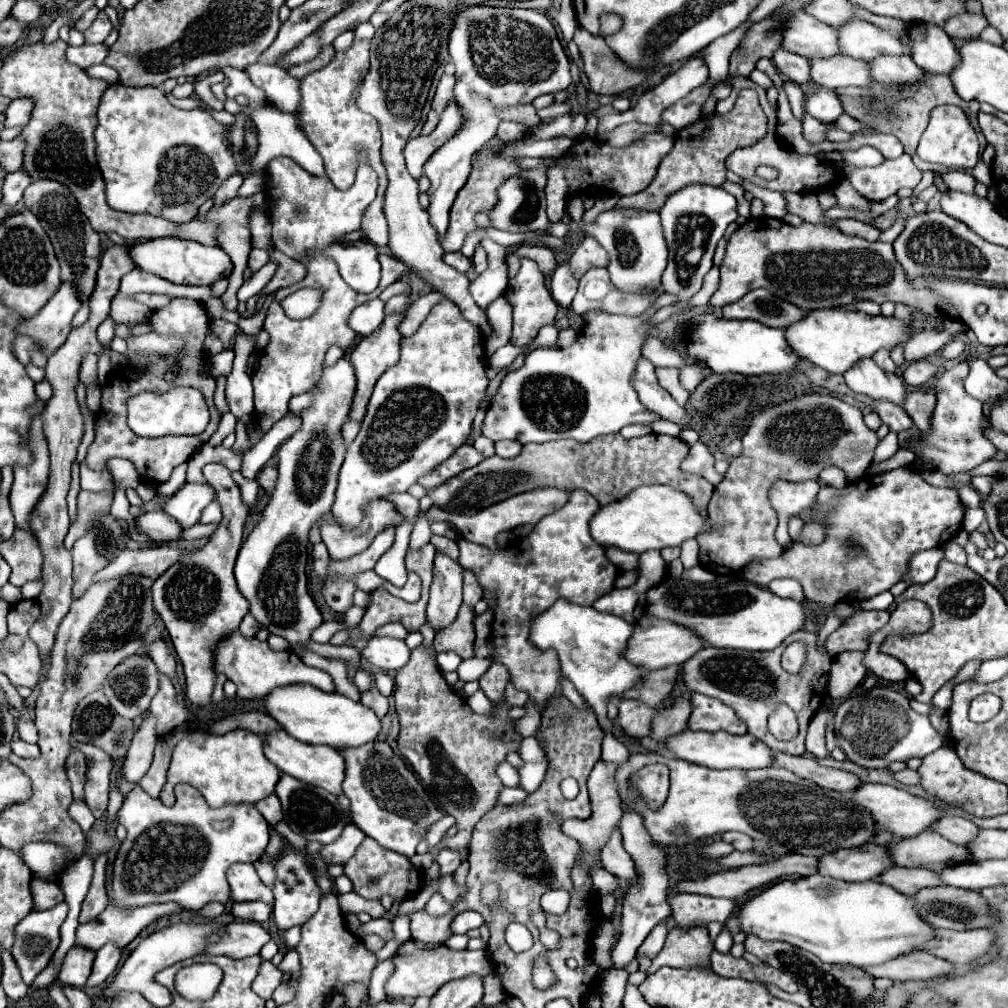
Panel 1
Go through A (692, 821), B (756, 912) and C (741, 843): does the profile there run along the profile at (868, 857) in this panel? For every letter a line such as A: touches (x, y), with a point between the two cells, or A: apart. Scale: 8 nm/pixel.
A: touches (843, 848)
B: touches (843, 879)
C: apart

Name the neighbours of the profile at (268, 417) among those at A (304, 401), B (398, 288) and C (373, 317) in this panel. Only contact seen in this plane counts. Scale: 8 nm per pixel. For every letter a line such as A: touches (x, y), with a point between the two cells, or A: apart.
A: touches (297, 395)
B: touches (388, 286)
C: touches (353, 311)

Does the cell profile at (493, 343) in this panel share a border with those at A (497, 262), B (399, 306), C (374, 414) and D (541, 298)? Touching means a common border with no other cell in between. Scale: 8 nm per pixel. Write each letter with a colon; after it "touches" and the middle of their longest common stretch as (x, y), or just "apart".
A: touches (494, 300)
B: apart
C: touches (484, 347)
D: touches (511, 316)

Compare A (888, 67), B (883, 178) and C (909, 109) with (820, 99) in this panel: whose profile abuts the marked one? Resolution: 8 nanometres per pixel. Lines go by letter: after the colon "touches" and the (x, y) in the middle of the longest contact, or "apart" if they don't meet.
A: apart
B: apart
C: touches (839, 100)

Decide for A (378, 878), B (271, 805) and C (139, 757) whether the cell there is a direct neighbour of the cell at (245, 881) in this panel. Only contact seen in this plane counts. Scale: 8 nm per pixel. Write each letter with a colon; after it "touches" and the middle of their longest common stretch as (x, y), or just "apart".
A: apart
B: apart
C: apart

